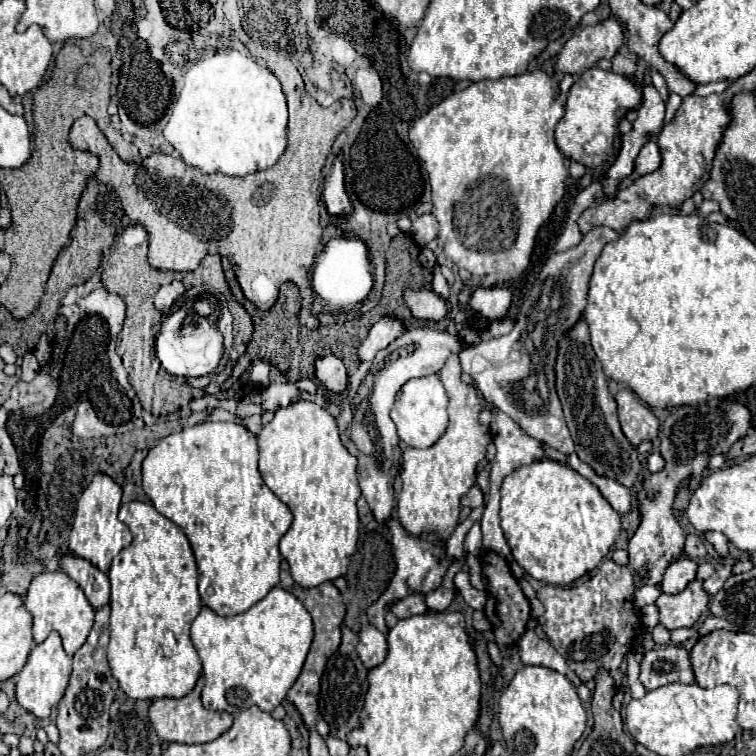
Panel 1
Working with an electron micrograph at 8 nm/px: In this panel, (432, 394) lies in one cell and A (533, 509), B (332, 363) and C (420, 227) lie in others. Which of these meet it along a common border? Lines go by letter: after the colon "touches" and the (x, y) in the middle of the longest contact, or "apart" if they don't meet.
A: apart
B: apart
C: apart

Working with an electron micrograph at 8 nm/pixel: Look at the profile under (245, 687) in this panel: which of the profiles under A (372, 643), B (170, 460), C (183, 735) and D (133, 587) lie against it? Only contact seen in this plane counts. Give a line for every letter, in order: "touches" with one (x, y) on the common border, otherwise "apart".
A: apart
B: touches (243, 611)
C: touches (210, 709)
D: touches (192, 643)

